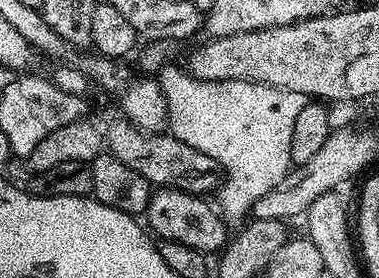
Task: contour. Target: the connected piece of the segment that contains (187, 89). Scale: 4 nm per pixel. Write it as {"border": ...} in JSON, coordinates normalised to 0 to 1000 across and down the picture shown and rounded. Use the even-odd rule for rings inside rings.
{"border":[[[441,245],[425,270],[417,302],[441,363],[449,478],[573,576],[594,629],[573,687],[575,766],[602,802],[639,802],[668,734],[770,608],[763,514],[773,442],[815,363],[810,342],[646,288],[533,295],[483,245]]]}

